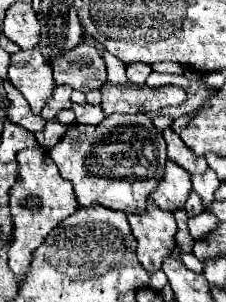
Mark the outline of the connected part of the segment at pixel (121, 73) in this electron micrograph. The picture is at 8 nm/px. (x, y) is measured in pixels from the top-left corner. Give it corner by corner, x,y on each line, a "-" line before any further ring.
104,53
102,55
104,61
106,61
106,69
108,69
108,81
110,83
128,83
126,79
126,65
118,61
118,57
110,55
110,53

